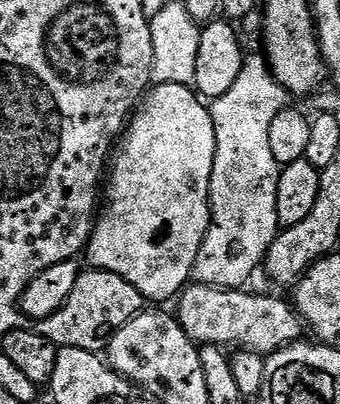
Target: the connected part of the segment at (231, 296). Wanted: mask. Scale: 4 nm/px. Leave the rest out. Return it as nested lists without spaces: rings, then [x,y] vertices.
[[[188,284],[179,294],[177,316],[181,327],[189,336],[203,345],[239,345],[240,350],[270,355],[283,349],[286,345],[294,345],[305,333],[305,322],[295,311],[294,304],[282,301],[279,297],[266,297],[263,293],[247,293],[243,289],[218,289],[212,285]]]

